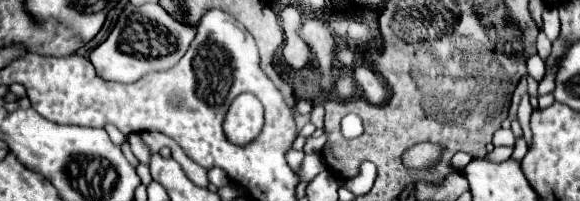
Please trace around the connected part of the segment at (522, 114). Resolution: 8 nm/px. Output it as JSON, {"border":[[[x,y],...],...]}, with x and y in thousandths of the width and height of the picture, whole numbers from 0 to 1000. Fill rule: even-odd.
{"border":[[[907,463],[900,493],[898,507],[895,517],[893,532],[893,602],[898,617],[900,647],[902,647],[902,677],[903,692],[912,726],[916,726],[916,701],[917,701],[917,652],[914,637],[914,587],[916,587],[916,567],[919,557],[919,537],[914,517],[914,478],[910,473],[910,463]]]}

